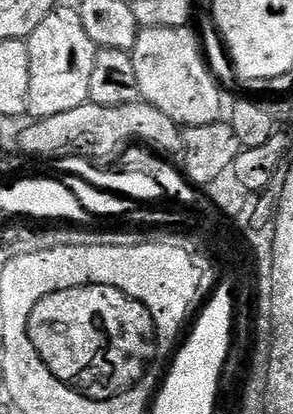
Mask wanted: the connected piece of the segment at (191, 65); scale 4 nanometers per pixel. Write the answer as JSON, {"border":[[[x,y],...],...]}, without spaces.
{"border":[[[182,26],[181,28],[149,28],[148,30],[140,29],[137,40],[135,41],[135,47],[129,51],[132,62],[133,69],[136,73],[137,84],[139,85],[139,92],[142,101],[148,102],[153,108],[161,108],[161,112],[165,112],[165,116],[169,116],[169,120],[173,120],[181,128],[186,128],[189,126],[204,126],[205,124],[213,124],[214,122],[220,121],[222,112],[225,110],[225,102],[223,106],[223,94],[219,91],[219,86],[215,83],[215,78],[211,75],[211,70],[207,67],[207,62],[203,59],[203,50],[199,47],[199,38],[197,35],[191,31],[191,28],[187,26]]]}

